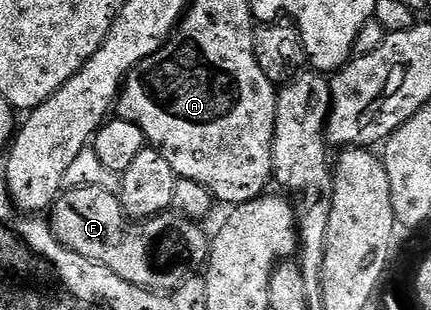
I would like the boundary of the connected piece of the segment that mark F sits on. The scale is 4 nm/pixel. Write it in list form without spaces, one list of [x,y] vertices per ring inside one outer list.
[[[78,185],[65,189],[52,203],[50,207],[52,234],[70,252],[114,272],[114,276],[118,276],[126,284],[153,292],[175,290],[207,263],[210,238],[207,233],[204,235],[196,227],[198,225],[193,219],[179,212],[165,212],[155,214],[153,218],[133,220],[125,214],[119,197],[110,191],[112,190],[102,186]]]

